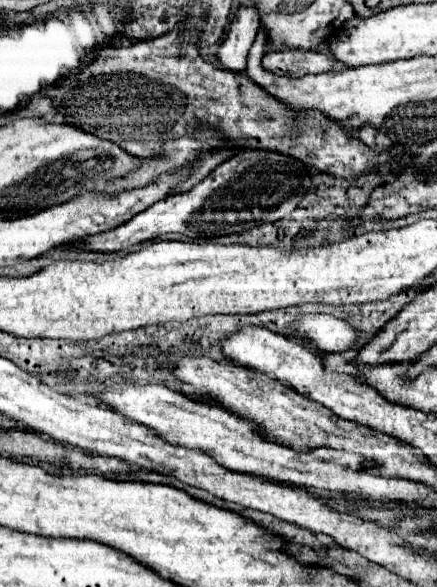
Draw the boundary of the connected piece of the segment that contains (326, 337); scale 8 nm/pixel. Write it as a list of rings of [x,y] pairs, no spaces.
[[[301,314],[297,316],[295,328],[301,336],[309,338],[311,344],[315,344],[321,352],[329,352],[329,354],[343,354],[349,364],[353,364],[353,356],[355,356],[355,330],[331,316],[331,314]]]

